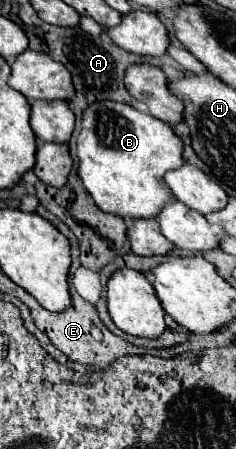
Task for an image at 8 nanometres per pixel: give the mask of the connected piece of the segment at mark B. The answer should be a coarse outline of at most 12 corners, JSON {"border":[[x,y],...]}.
{"border":[[92,103],[78,175],[118,217],[156,217],[182,165],[172,127]]}

